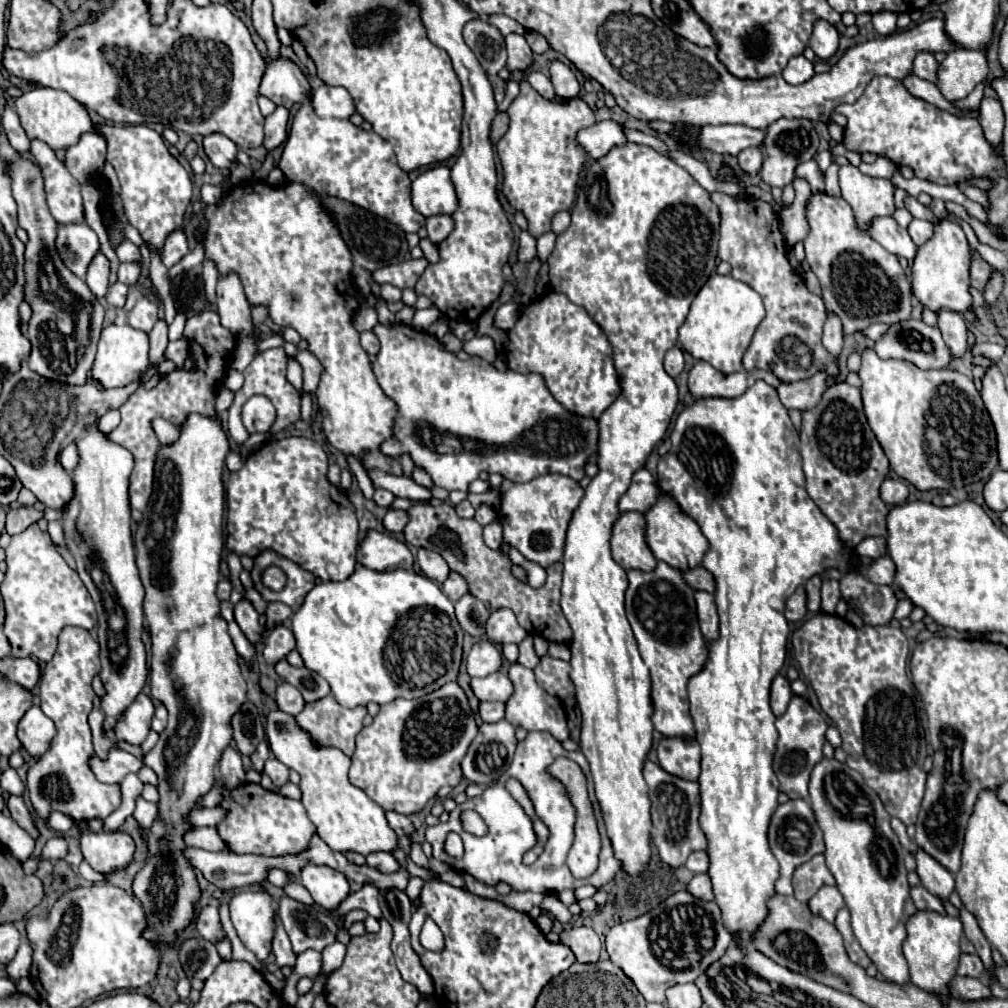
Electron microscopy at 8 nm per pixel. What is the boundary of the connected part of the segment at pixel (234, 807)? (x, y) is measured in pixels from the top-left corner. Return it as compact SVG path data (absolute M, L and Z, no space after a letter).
M217 782L215 786L219 786L223 792L223 800L219 802L219 806L227 812L215 828L229 852L263 856L293 854L295 850L303 850L303 846L307 846L307 842L311 840L315 826L311 826L311 820L301 800L285 798L251 782L239 784L235 788L225 788L221 782Z

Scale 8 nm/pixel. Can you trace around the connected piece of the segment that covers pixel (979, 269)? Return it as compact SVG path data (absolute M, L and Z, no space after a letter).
M973 250L973 264L971 264L971 284L977 288L977 290L983 290L985 282L987 282L987 276L993 268L981 260L981 256Z

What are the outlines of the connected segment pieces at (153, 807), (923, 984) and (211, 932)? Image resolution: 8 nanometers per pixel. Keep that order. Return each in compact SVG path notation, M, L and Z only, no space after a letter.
M139 798L133 816L135 816L135 820L137 820L143 828L151 828L151 826L155 824L155 818L159 816L159 808L157 808L157 804Z
M917 910L907 920L907 940L903 942L903 954L909 962L911 984L935 992L939 996L949 996L949 982L955 976L955 966L959 962L959 938L963 934L963 924L959 918L949 914L939 914L933 910Z
M203 906L201 908L201 912L195 918L195 930L211 942L217 942L219 938L225 936L221 922L219 922L219 912L215 906Z

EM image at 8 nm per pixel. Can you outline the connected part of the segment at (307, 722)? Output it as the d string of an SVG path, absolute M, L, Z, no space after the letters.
M327 696L319 702L305 704L297 714L297 722L319 744L335 746L347 756L353 756L355 736L361 732L365 716L367 708L345 708L333 696Z

